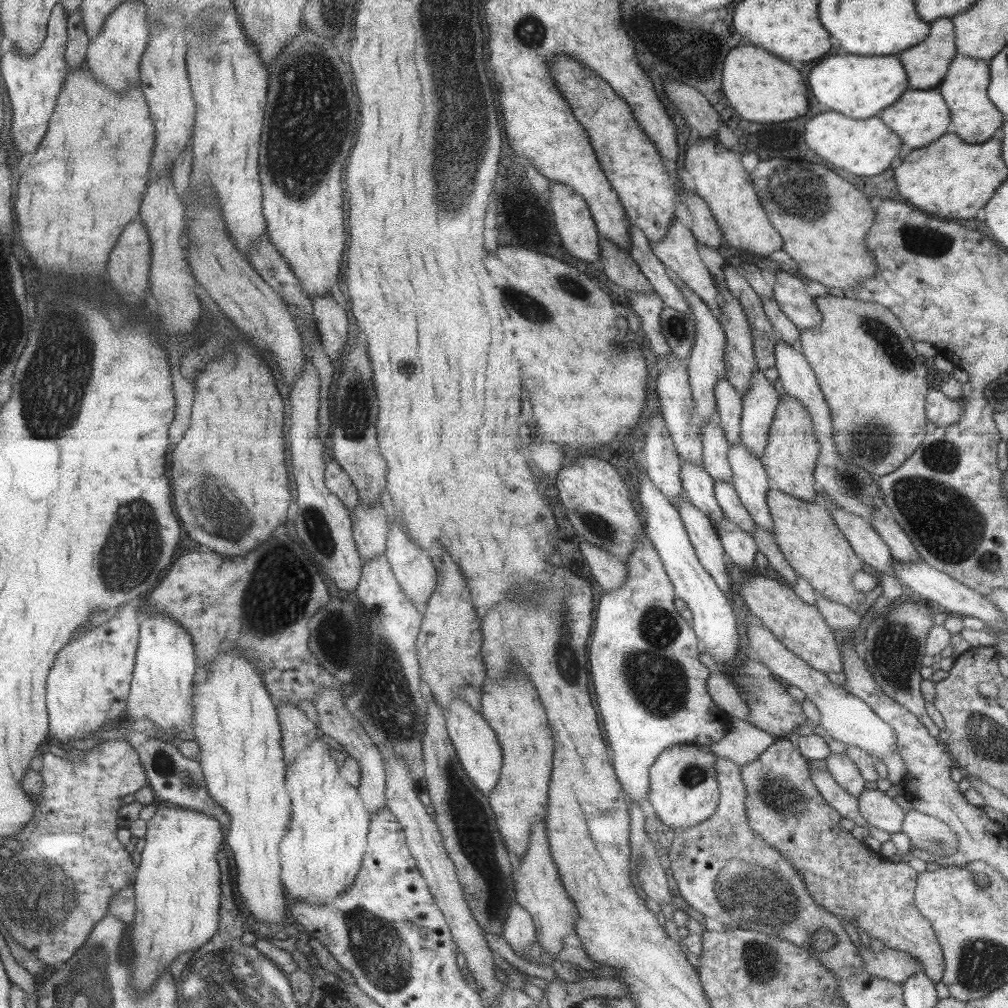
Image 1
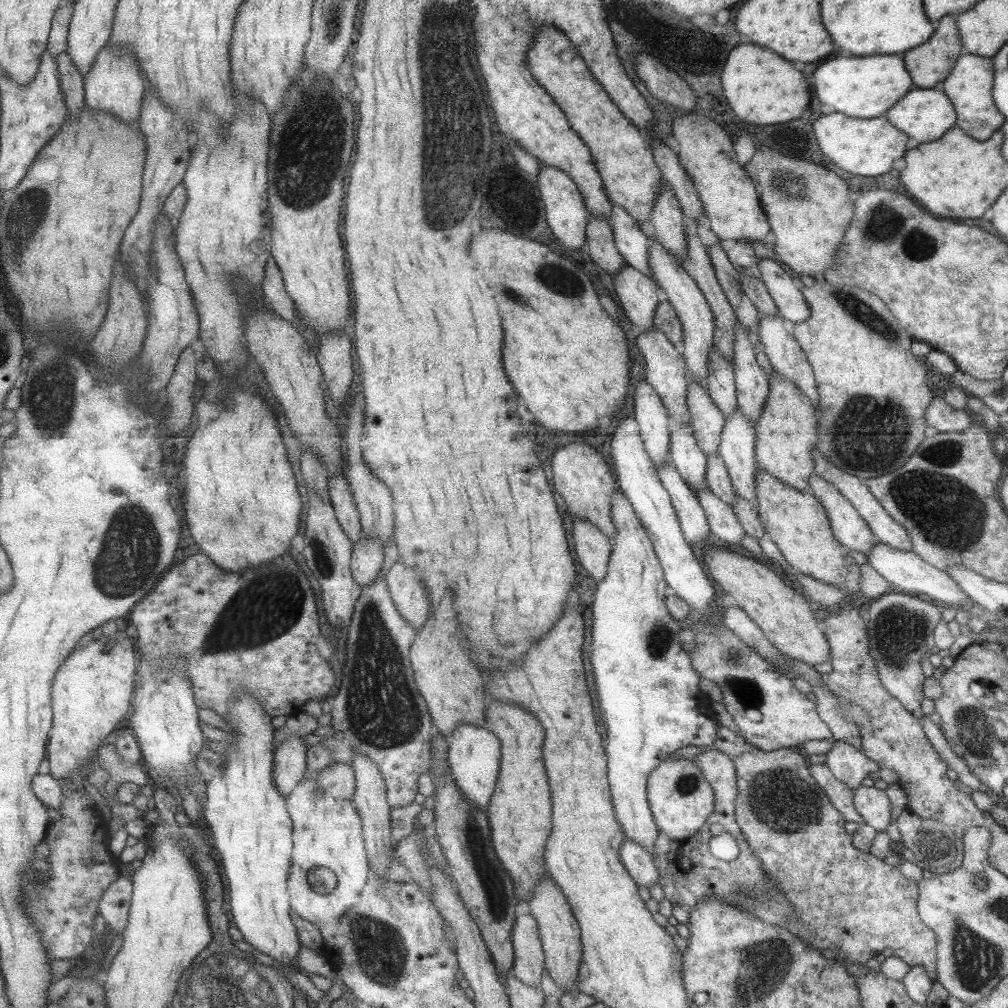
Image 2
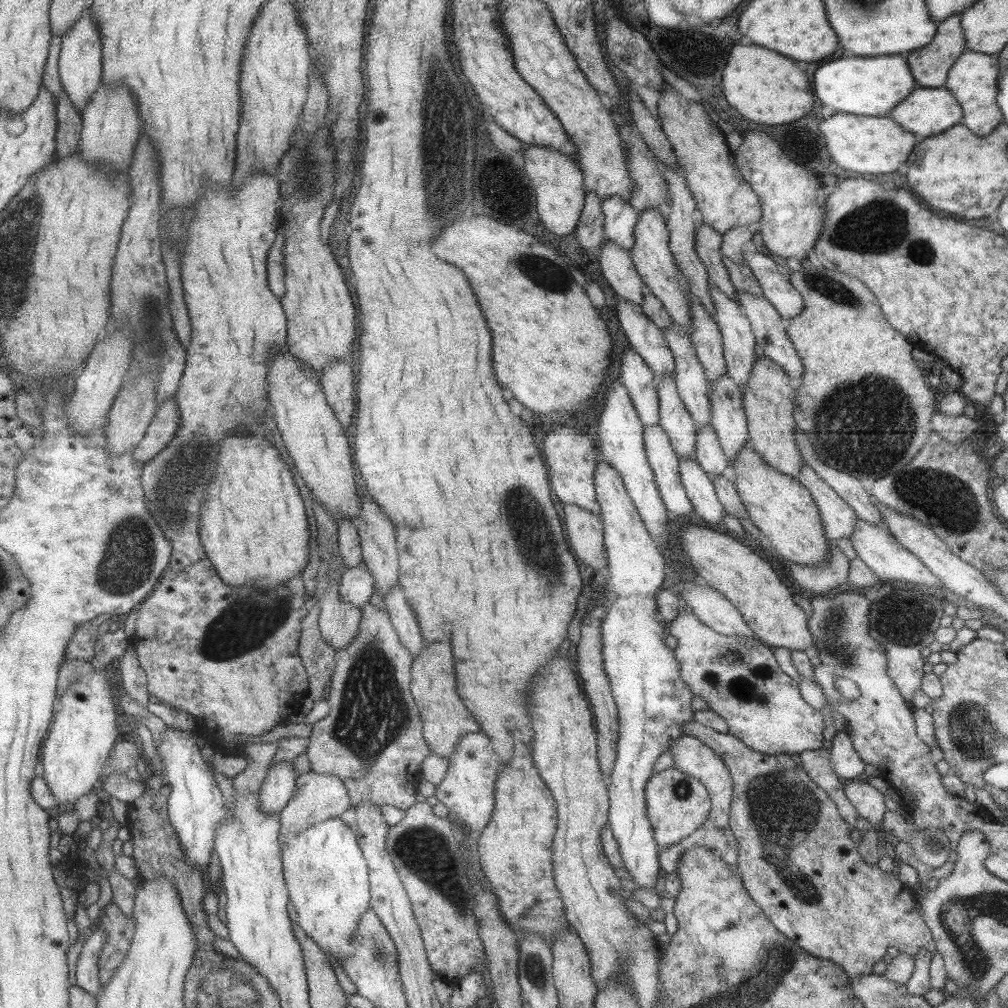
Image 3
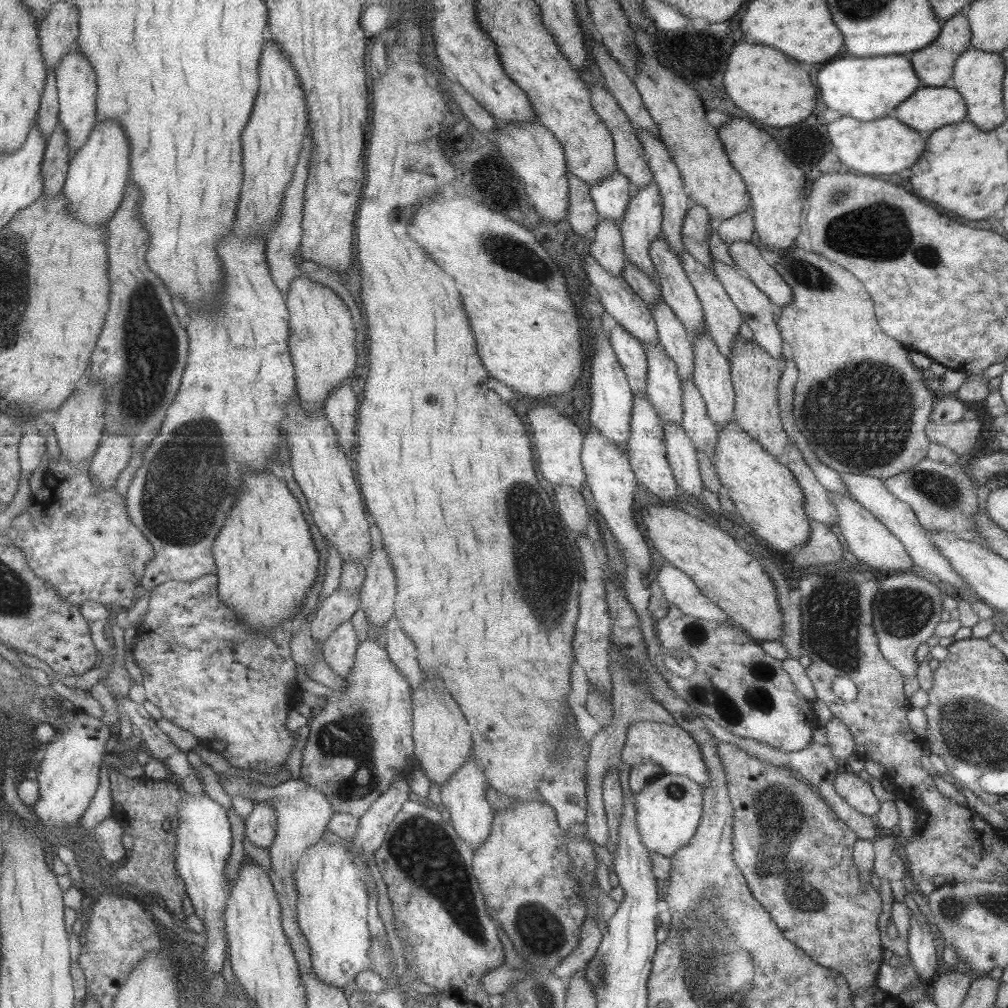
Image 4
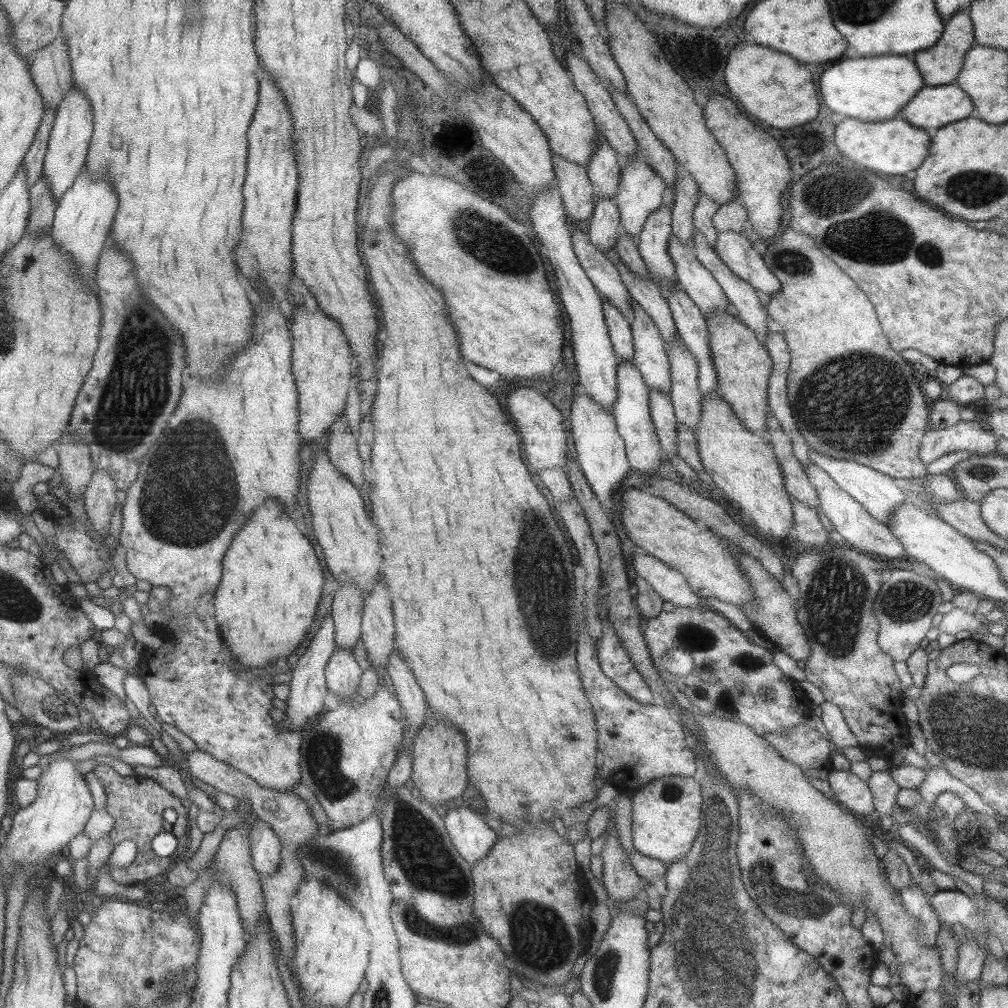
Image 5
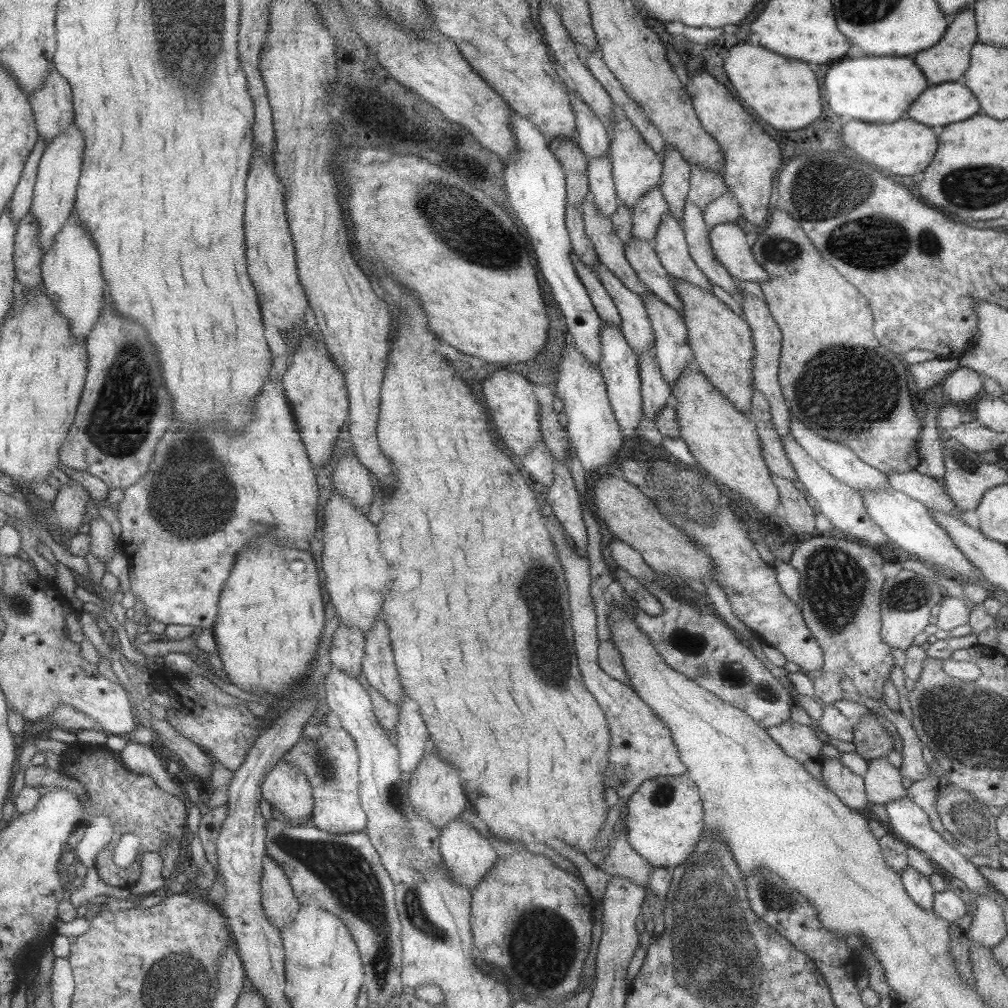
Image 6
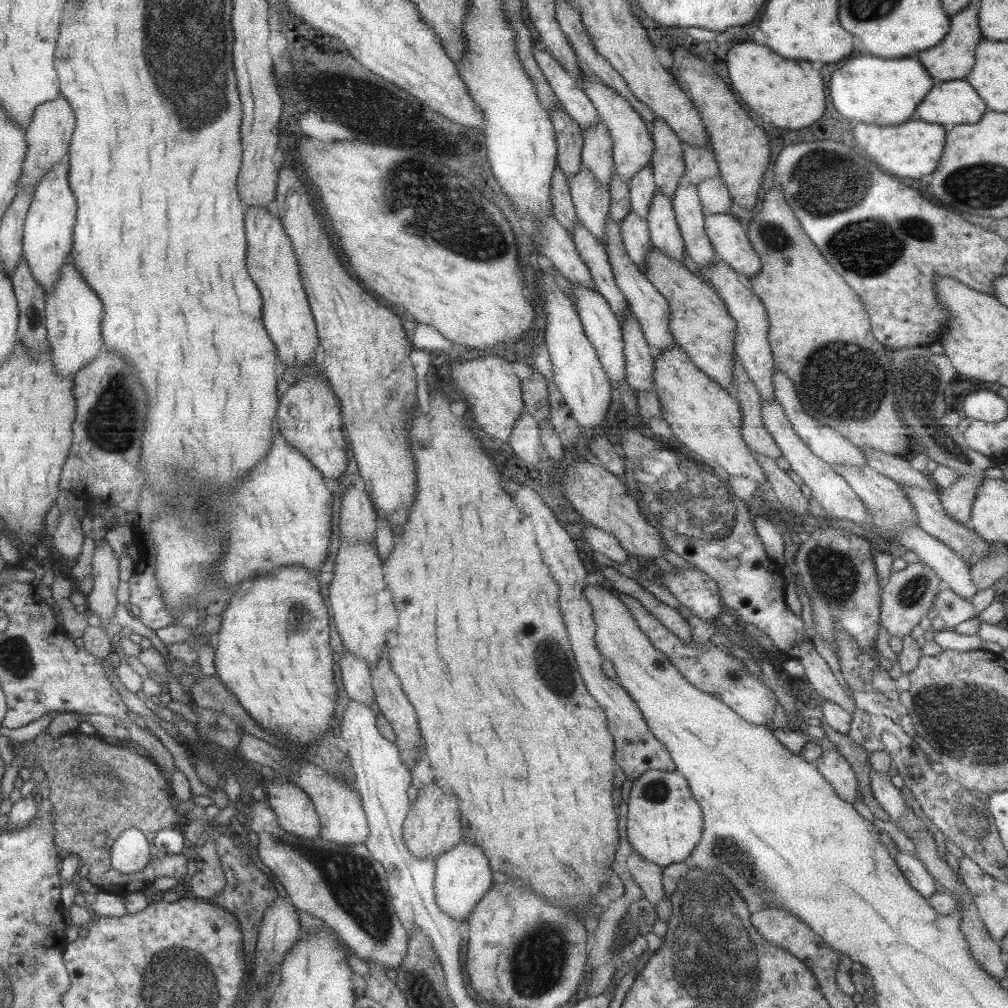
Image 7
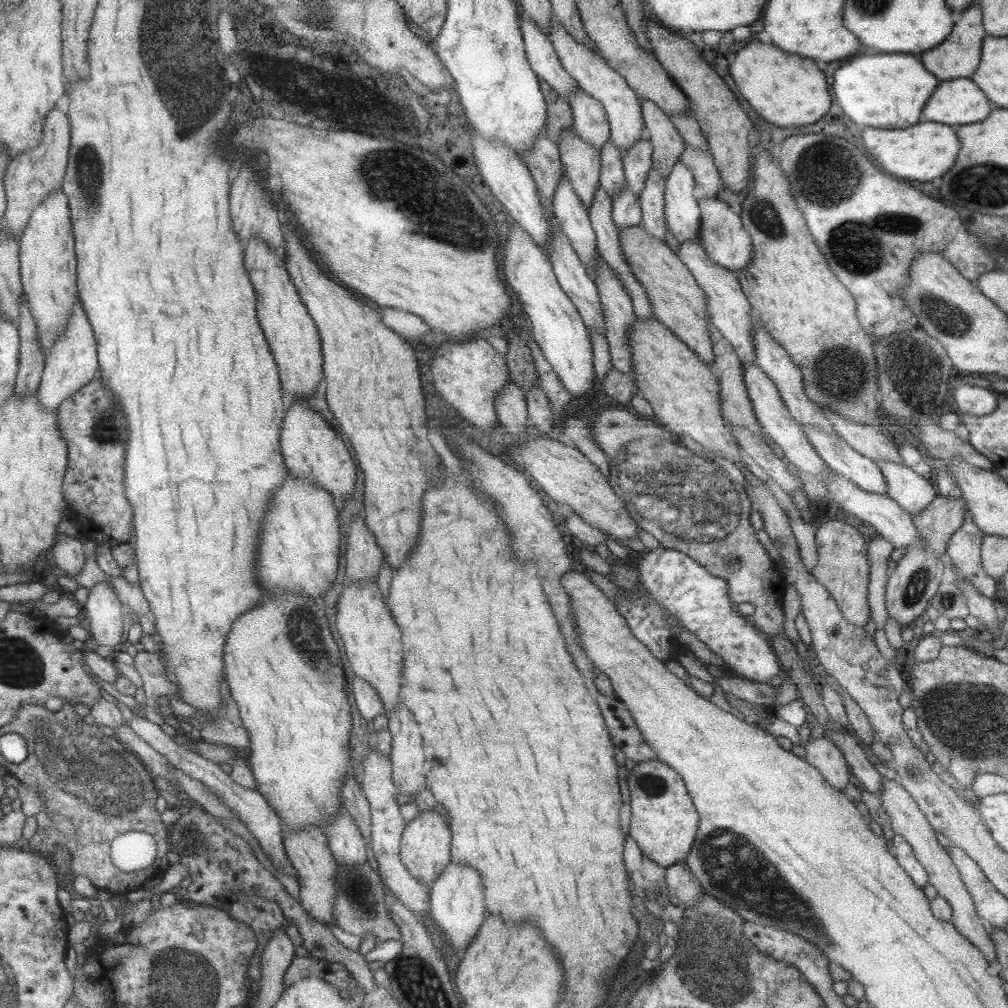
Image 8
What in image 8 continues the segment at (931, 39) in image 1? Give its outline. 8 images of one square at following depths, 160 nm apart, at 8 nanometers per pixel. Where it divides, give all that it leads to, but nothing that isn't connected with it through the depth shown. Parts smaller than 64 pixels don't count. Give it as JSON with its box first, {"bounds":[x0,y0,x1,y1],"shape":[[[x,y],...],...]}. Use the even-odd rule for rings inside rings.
{"bounds":[921,8,987,80],"shape":[[[967,8],[961,14],[961,20],[955,22],[949,38],[941,42],[939,46],[923,52],[921,62],[925,70],[929,70],[939,80],[951,80],[951,78],[969,78],[969,74],[979,66],[980,50],[983,37],[987,34],[982,27],[981,10],[979,8]]]}

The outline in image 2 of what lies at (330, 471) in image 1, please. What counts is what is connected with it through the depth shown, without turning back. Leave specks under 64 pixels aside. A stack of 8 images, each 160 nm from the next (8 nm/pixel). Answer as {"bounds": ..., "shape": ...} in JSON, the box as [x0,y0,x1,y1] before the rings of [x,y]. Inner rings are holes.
{"bounds":[328,474,361,545],"shape":[[[336,474],[328,479],[328,495],[337,523],[351,545],[355,545],[361,537],[360,521],[353,497],[347,491],[346,478],[343,474]]]}

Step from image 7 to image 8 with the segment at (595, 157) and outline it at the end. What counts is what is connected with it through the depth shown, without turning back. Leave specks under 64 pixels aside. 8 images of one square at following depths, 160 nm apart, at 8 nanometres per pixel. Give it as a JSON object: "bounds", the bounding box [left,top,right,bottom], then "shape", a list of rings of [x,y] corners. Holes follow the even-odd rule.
{"bounds":[566,87,610,152],"shape":[[[578,87],[568,94],[566,101],[571,108],[571,117],[573,117],[571,126],[574,132],[599,152],[610,136],[602,104]]]}

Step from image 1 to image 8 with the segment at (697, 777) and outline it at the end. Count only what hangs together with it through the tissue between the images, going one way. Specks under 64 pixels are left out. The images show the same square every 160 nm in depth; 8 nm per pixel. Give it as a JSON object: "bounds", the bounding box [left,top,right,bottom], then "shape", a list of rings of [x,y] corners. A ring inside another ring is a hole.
{"bounds":[624,759,700,868],"shape":[[[655,759],[636,763],[624,777],[630,794],[628,831],[642,854],[664,868],[683,862],[695,839],[700,818],[681,776]]]}

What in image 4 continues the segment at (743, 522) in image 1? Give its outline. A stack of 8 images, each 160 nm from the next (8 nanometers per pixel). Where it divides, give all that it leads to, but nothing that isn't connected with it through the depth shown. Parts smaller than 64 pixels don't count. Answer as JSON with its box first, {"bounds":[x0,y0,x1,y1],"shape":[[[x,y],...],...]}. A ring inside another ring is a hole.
{"bounds":[679,379,718,458],"shape":[[[691,379],[680,381],[680,389],[682,416],[679,425],[695,450],[712,458],[718,435],[716,424],[707,416],[702,396]]]}

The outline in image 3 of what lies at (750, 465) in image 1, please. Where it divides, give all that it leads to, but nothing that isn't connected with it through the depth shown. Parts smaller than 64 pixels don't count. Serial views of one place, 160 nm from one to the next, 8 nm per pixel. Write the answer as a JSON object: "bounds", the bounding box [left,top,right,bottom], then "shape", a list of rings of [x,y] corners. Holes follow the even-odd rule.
{"bounds":[708,373,748,464],"shape":[[[723,373],[708,386],[708,399],[709,425],[716,432],[722,451],[731,464],[734,454],[748,440],[740,390],[728,373]]]}

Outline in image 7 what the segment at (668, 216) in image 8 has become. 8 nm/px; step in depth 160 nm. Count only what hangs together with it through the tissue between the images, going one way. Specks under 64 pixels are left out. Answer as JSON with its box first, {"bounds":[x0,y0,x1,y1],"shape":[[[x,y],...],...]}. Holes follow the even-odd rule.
{"bounds":[670,174,717,267],"shape":[[[684,174],[679,177],[677,190],[670,203],[674,212],[684,251],[697,267],[706,267],[717,258],[705,232],[702,204],[696,186]]]}

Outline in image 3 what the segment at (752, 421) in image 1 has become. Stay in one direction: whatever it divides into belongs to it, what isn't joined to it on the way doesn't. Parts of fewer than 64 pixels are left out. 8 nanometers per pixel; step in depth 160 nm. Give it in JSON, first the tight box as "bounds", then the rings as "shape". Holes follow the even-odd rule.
{"bounds":[708,282,756,392],"shape":[[[709,282],[708,293],[714,306],[714,321],[718,326],[722,340],[722,357],[725,359],[725,368],[728,375],[735,381],[740,392],[747,382],[754,358],[756,357],[753,345],[755,337],[750,328],[748,318],[742,312],[738,301],[728,299],[715,285]]]}

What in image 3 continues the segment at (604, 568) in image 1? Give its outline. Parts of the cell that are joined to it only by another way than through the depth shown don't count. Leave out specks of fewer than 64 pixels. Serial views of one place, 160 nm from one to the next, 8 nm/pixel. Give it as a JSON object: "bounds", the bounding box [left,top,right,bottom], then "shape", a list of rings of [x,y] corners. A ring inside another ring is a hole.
{"bounds":[563,504,607,571],"shape":[[[574,504],[563,505],[565,537],[577,561],[599,571],[607,566],[603,558],[603,526],[599,517]]]}

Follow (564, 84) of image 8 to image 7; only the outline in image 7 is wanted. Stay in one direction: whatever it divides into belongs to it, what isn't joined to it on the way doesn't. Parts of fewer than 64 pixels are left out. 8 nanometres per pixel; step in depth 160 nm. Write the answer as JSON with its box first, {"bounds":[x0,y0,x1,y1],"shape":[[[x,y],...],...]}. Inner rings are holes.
{"bounds":[533,42,599,130],"shape":[[[538,42],[533,44],[533,59],[537,61],[537,67],[543,79],[547,81],[547,85],[551,87],[558,102],[562,104],[563,110],[575,124],[585,130],[599,122],[599,116],[587,95],[580,88],[579,81],[567,74]]]}

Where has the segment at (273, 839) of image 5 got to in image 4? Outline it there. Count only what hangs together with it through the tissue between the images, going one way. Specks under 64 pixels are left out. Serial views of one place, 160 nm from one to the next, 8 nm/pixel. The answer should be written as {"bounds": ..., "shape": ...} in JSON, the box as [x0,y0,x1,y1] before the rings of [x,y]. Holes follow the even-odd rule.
{"bounds":[243,803,276,850],"shape":[[[269,803],[255,804],[243,821],[247,840],[257,848],[268,850],[276,833],[276,814],[273,807]]]}

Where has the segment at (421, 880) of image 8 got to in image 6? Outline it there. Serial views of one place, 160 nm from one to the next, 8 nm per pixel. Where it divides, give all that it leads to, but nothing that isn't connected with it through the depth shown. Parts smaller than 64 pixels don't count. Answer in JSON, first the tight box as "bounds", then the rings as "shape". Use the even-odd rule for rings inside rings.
{"bounds":[407,752,466,830],"shape":[[[434,752],[423,756],[415,770],[409,774],[407,787],[409,803],[418,816],[426,818],[435,830],[443,830],[448,822],[458,818],[465,810],[466,795],[461,788],[460,774],[448,762],[438,757]]]}

